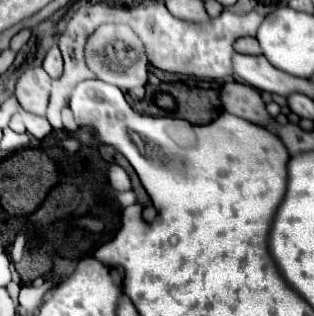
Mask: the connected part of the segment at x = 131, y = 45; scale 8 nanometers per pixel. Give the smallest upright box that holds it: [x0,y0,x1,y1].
[84,23,148,93]

